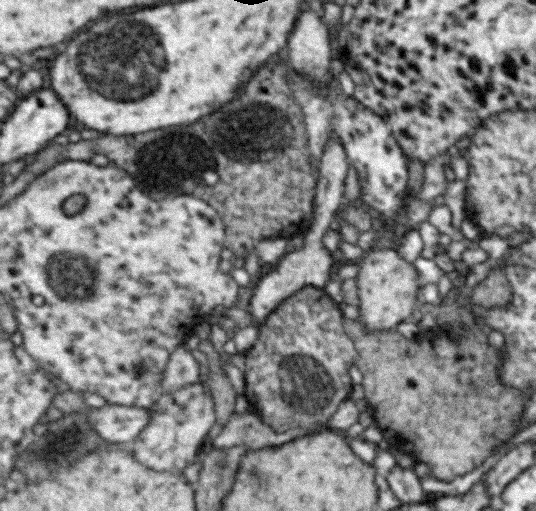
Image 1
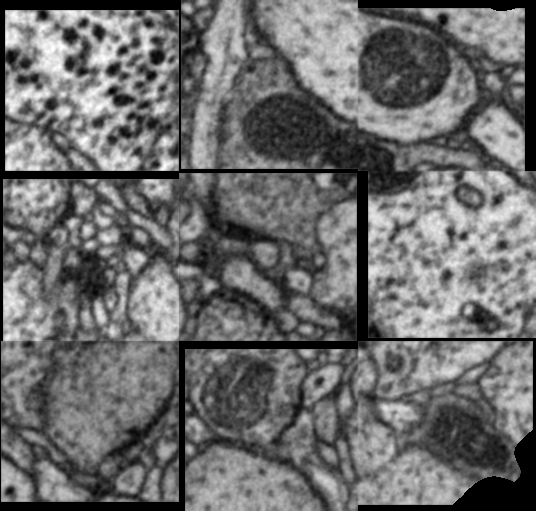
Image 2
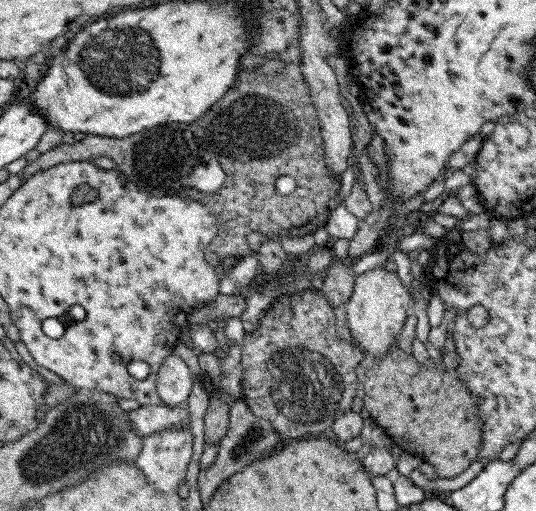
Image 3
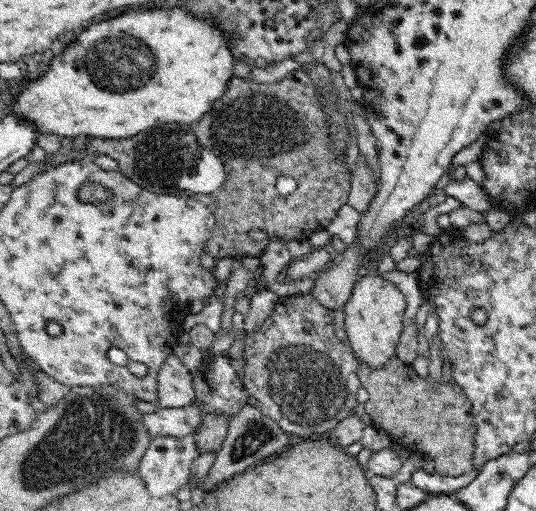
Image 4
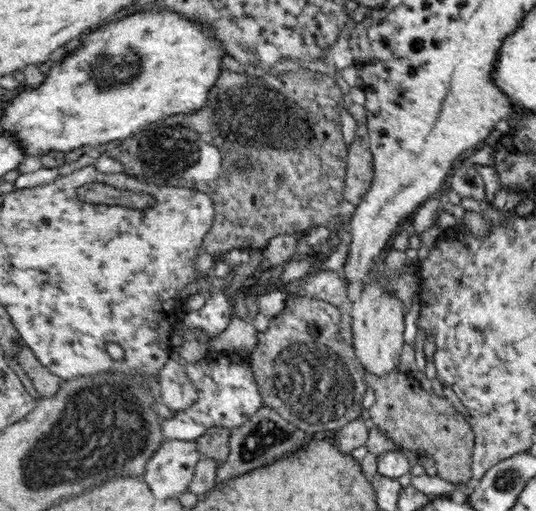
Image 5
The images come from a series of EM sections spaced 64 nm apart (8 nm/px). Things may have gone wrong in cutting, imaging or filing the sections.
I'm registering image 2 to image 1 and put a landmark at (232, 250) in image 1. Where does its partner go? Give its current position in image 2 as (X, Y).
(309, 253)

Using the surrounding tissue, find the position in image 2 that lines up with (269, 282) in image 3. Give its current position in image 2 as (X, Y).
(265, 285)

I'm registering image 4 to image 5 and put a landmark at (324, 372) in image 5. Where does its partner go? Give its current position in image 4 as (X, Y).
(316, 374)

